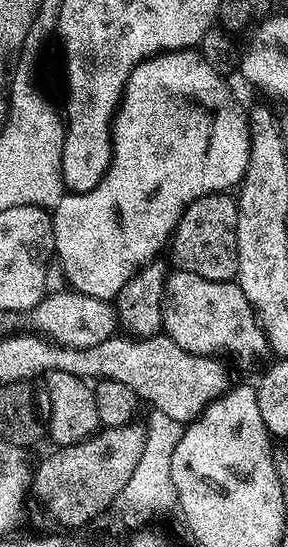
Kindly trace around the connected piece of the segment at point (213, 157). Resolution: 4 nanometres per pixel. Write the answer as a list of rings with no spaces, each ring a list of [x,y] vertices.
[[[179,50],[155,54],[149,60],[142,60],[130,71],[127,78],[126,89],[121,92],[120,103],[112,119],[112,151],[109,153],[109,164],[95,188],[87,192],[66,194],[59,199],[52,208],[52,228],[54,224],[54,252],[58,255],[58,264],[66,275],[66,280],[71,289],[83,292],[92,298],[109,301],[112,294],[116,294],[138,271],[155,259],[158,251],[167,247],[168,241],[174,235],[174,228],[180,222],[184,210],[196,198],[204,198],[215,194],[234,190],[241,185],[246,177],[246,167],[250,157],[250,125],[244,122],[244,112],[234,105],[234,96],[222,85],[223,77],[202,57],[198,50]]]

